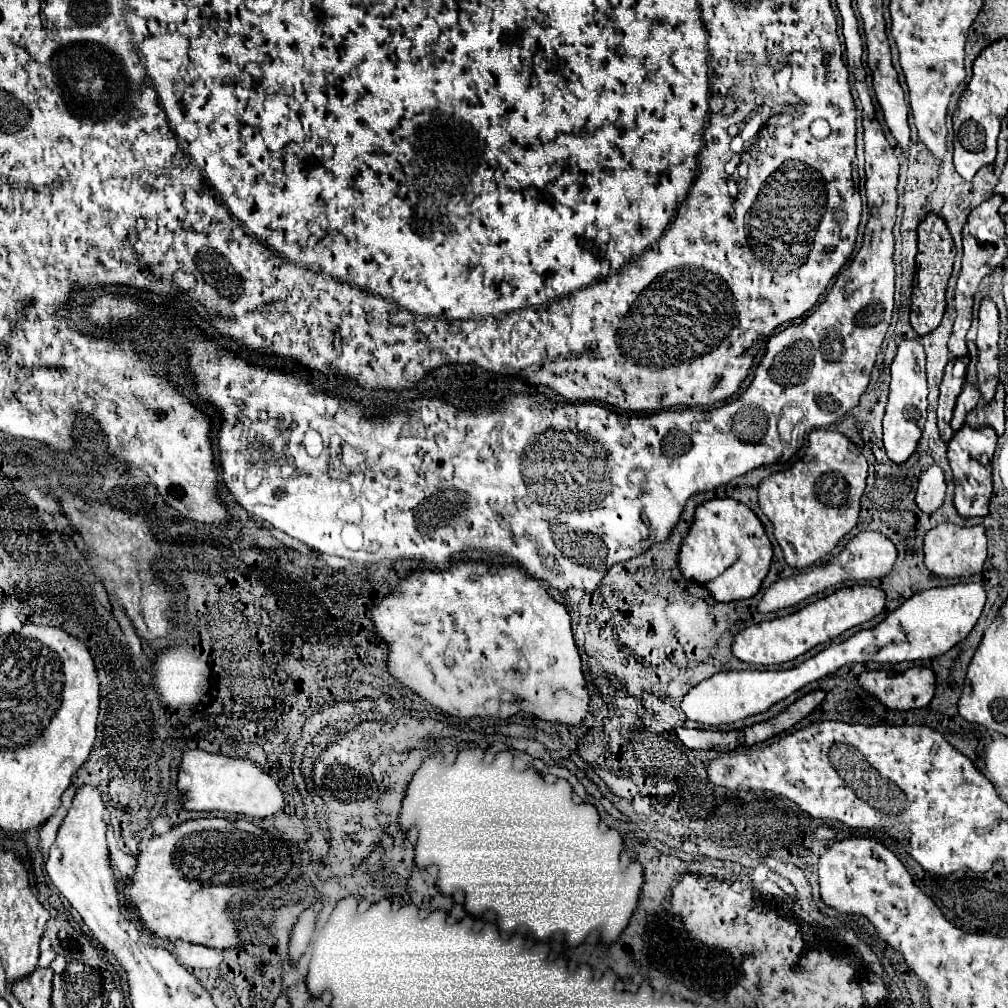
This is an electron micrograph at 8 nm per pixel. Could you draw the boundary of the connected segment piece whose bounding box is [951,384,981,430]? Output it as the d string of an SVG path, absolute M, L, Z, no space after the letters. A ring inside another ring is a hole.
M975 384L963 386L963 392L959 394L955 410L953 410L953 420L951 420L953 430L959 430L965 424L965 416L967 416L969 410L973 410L979 404L979 396L981 396L981 392L977 390Z

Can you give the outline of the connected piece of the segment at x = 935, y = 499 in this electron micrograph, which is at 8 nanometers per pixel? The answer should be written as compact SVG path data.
M933 464L927 470L923 470L923 474L919 476L919 488L917 488L915 502L923 512L931 514L943 504L945 490L947 490L945 474L937 464Z

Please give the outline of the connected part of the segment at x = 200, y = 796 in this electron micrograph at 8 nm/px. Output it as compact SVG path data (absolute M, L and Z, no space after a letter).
M185 750L183 762L179 768L177 788L181 792L181 804L187 810L201 812L227 812L227 814L245 814L267 818L285 808L285 798L271 774L249 758L235 758L213 754L205 750Z

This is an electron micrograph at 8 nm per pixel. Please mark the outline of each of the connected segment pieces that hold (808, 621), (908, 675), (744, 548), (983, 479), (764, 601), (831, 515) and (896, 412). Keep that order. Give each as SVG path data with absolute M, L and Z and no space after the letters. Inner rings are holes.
M853 586L853 588L841 588L805 608L799 612L793 612L789 616L781 616L775 620L767 620L755 626L745 628L737 634L733 642L733 654L749 664L759 666L771 666L795 660L797 656L805 654L817 644L823 644L845 630L859 626L871 618L875 618L885 606L885 592L873 586Z
M909 668L901 674L869 670L859 676L859 684L877 696L891 710L923 708L935 692L935 674L931 668Z
M715 498L701 504L679 552L679 568L685 578L705 586L715 600L733 602L753 598L771 564L771 542L757 514L731 498Z
M967 424L955 432L949 442L947 458L955 476L955 508L963 518L971 516L985 516L989 512L989 498L993 490L991 480L991 458L997 446L997 434L989 426L969 428Z
M859 532L855 538L849 540L845 550L841 550L837 556L831 558L831 562L827 566L815 568L815 570L809 570L805 574L797 574L797 576L791 576L791 578L783 578L783 580L777 580L775 584L771 584L771 588L761 598L757 610L767 614L767 612L775 612L775 610L781 610L781 608L795 606L797 602L821 592L829 586L835 586L843 580L883 578L891 572L891 568L895 564L895 558L897 558L897 550L895 550L895 546L889 538L885 538L879 532Z
M813 430L805 456L789 470L767 476L759 484L759 506L773 522L775 540L793 568L807 568L829 554L857 524L867 480L867 460L859 448L833 430Z
M903 340L891 364L889 402L883 416L883 444L887 456L895 464L903 464L917 448L927 418L927 380L925 380L925 352L917 340Z

